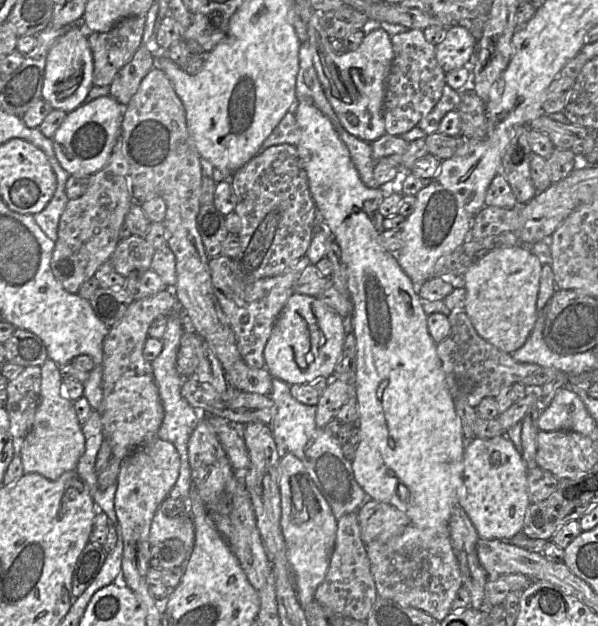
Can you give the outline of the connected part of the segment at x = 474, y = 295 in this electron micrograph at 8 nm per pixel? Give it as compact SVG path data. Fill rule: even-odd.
M505 247L489 251L474 261L462 276L466 289L465 312L476 332L502 352L512 354L521 348L531 334L538 318L537 299L543 263L526 247Z

